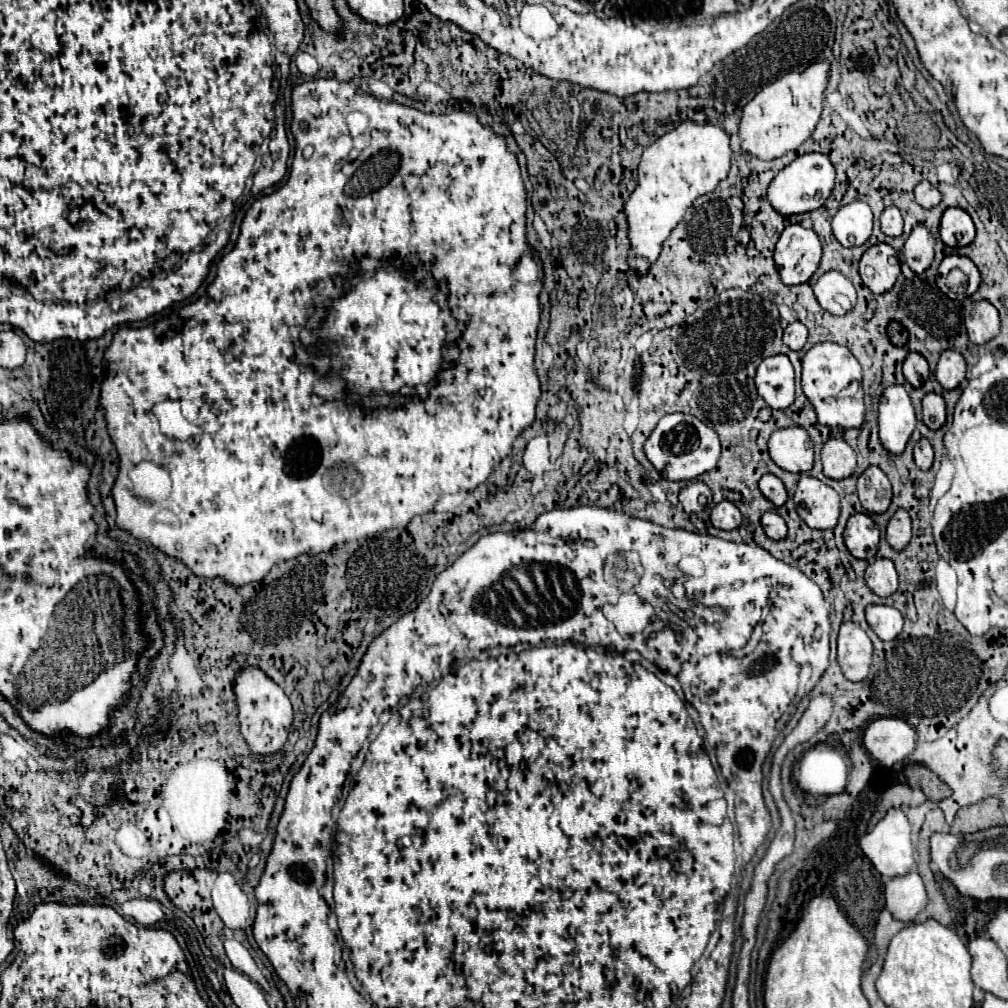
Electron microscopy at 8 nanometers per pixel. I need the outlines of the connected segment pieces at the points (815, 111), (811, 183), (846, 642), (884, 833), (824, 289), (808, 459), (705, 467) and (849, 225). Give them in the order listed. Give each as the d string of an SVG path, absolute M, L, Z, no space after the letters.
M820 62L814 64L812 70L804 70L804 72L788 72L786 76L782 76L780 80L772 82L770 86L766 86L764 90L760 90L744 108L742 108L742 116L740 116L740 126L738 126L738 138L740 144L746 146L746 152L760 158L760 160L774 160L784 156L790 150L796 150L802 142L808 140L808 136L812 136L816 122L820 118L822 112L822 98L824 98L824 88L828 82L828 62Z
M802 154L792 164L782 168L776 174L776 178L770 182L768 202L772 204L772 208L776 212L780 212L784 216L816 210L816 208L824 206L824 202L828 200L828 196L834 188L834 178L836 178L836 172L834 172L834 166L828 160L828 156L824 156L824 154Z
M844 622L838 634L838 664L842 674L860 682L866 678L872 662L872 642L856 622Z
M900 808L888 810L874 830L860 838L860 848L884 878L904 876L914 868L910 822Z
M836 270L818 278L814 284L814 296L820 306L834 316L844 316L856 304L856 290L852 282Z
M802 426L780 428L768 442L770 458L784 470L804 474L814 464L814 450L808 432Z
M672 412L660 418L656 428L644 442L644 454L666 480L692 480L716 466L720 458L720 440L716 432L704 426L696 416Z
M852 202L834 216L834 236L842 246L862 246L872 234L872 210L866 202Z

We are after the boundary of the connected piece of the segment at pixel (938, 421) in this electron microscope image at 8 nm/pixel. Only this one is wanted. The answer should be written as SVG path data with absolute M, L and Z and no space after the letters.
M930 392L924 396L922 400L922 408L924 408L924 424L930 430L938 430L940 426L944 426L946 422L946 404L944 398Z

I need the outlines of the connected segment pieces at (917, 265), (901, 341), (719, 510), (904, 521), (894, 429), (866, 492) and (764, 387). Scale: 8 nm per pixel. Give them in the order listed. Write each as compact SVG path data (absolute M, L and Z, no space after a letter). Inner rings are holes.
M924 224L914 226L912 234L904 244L904 262L912 272L922 274L934 260L934 240Z
M892 321L888 325L888 338L890 338L890 342L894 344L894 346L902 346L904 345L908 340L908 330L902 326L902 324L899 324L896 321ZM894 328L896 330L895 335L891 335L890 329Z
M722 500L720 504L716 504L712 508L710 522L712 522L714 528L734 530L734 528L738 528L742 524L742 514L740 514L740 510L730 500Z
M898 510L886 528L886 540L894 550L904 550L912 538L912 524L910 514L906 510Z
M888 386L880 398L880 442L890 454L902 454L916 426L916 414L904 386Z
M878 466L866 468L858 478L858 498L870 514L882 514L888 510L892 500L892 484Z
M786 354L764 358L756 368L754 382L770 408L784 410L794 402L794 368Z

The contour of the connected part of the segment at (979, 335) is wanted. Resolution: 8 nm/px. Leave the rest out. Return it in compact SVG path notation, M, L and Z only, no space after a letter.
M976 300L972 308L964 312L964 326L972 344L986 344L1000 334L998 310L988 300Z

